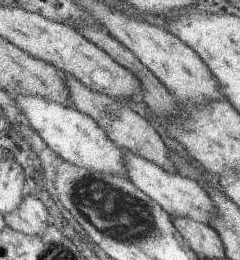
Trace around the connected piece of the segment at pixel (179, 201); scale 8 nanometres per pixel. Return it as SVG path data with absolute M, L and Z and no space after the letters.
M122 150L122 152L127 180L138 191L142 191L151 200L154 200L170 216L187 217L211 226L215 215L213 205L205 189L202 189L196 181L182 177L177 172L163 170L151 161L134 155L131 151Z

